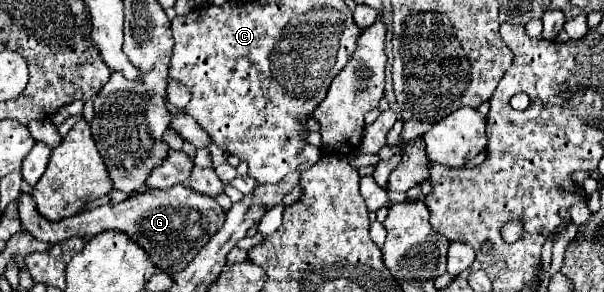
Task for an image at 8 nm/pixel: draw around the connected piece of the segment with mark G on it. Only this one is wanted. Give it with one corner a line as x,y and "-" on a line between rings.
182,184
166,190
138,194
136,198
124,200
120,204
110,202
106,206
80,212
78,216
60,222
50,222
44,216
38,216
38,210
34,208
34,198
28,192
22,192
18,196
18,214
26,232
36,236
36,240
50,244
58,244
72,236
88,238
104,230
122,230
150,254
152,262
160,270
166,270
170,274
186,268
186,264
190,264
190,258
194,258
198,250
210,240
210,236
214,236
214,232
224,224
224,212
216,200
210,200
210,196
202,196

